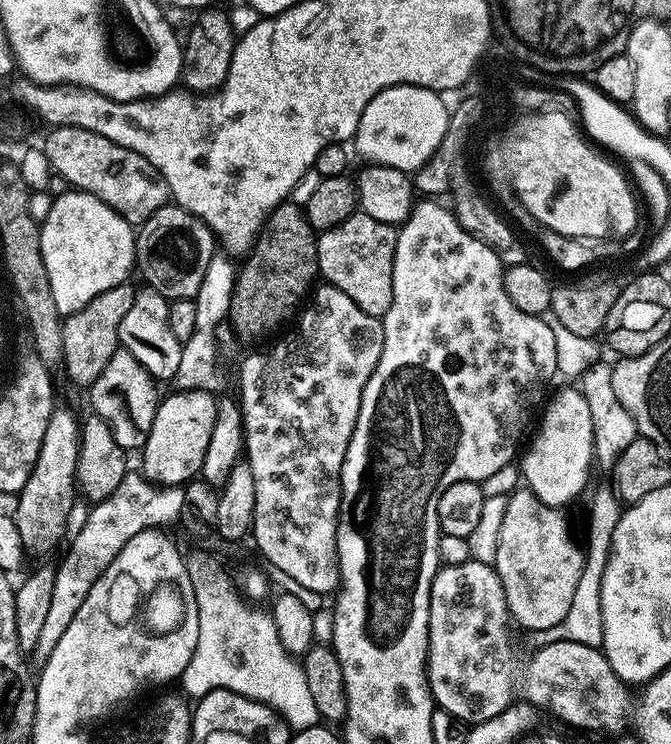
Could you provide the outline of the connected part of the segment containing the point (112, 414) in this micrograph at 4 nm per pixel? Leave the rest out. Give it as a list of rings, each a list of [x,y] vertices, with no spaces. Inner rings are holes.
[[[122,346],[117,348],[114,358],[106,362],[106,370],[102,370],[102,374],[98,374],[98,378],[90,386],[91,411],[101,416],[106,426],[110,426],[114,442],[118,442],[118,446],[125,450],[143,449],[150,426],[154,426],[156,407],[162,399],[161,393],[156,393],[156,388],[157,381],[144,369],[142,362],[138,362],[138,358],[134,358],[134,354],[130,354]]]

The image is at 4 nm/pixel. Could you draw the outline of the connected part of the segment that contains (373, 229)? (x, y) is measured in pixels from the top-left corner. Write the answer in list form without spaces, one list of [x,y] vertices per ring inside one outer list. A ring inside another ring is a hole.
[[[362,211],[353,212],[346,222],[334,226],[330,230],[319,233],[317,239],[317,266],[319,275],[327,283],[332,284],[342,294],[347,294],[358,306],[358,310],[366,310],[366,314],[383,318],[386,310],[390,310],[390,302],[394,302],[394,254],[396,253],[397,229],[386,222],[378,222],[378,218],[370,218]]]

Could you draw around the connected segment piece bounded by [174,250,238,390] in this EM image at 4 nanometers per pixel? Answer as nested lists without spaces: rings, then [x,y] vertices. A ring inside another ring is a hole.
[[[217,250],[210,258],[210,266],[206,266],[206,278],[202,278],[202,286],[196,295],[196,321],[194,334],[182,344],[182,359],[178,362],[178,374],[174,381],[177,389],[203,388],[211,389],[216,380],[216,329],[225,321],[231,310],[231,294],[234,290],[237,265],[232,265],[233,257],[227,251]]]

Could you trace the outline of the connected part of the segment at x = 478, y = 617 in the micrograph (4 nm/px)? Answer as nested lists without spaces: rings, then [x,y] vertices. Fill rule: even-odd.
[[[465,558],[461,564],[445,563],[441,567],[436,577],[432,580],[432,589],[430,590],[430,630],[428,631],[428,669],[426,671],[428,689],[432,691],[435,707],[462,718],[469,726],[486,722],[487,719],[494,718],[496,714],[502,714],[506,710],[514,700],[514,695],[512,695],[512,632],[508,629],[508,624],[510,625],[508,603],[504,597],[502,582],[498,578],[493,565]]]

